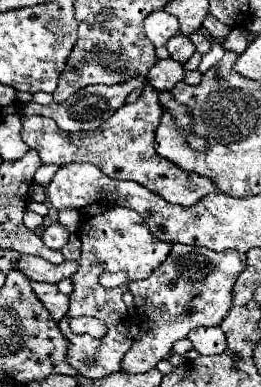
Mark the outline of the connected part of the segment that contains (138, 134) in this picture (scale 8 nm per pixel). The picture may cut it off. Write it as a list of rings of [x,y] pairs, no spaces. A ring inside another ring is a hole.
[[[144,86],[144,94],[134,104],[124,104],[116,110],[100,128],[92,132],[64,132],[52,118],[44,116],[24,116],[22,118],[22,138],[34,148],[44,164],[66,166],[72,162],[90,162],[98,166],[106,176],[116,180],[136,180],[148,190],[156,192],[164,200],[182,206],[194,206],[208,194],[218,194],[220,188],[214,180],[200,176],[196,172],[186,172],[174,162],[162,158],[156,148],[156,126],[160,122],[162,106],[158,92],[152,86]]]

